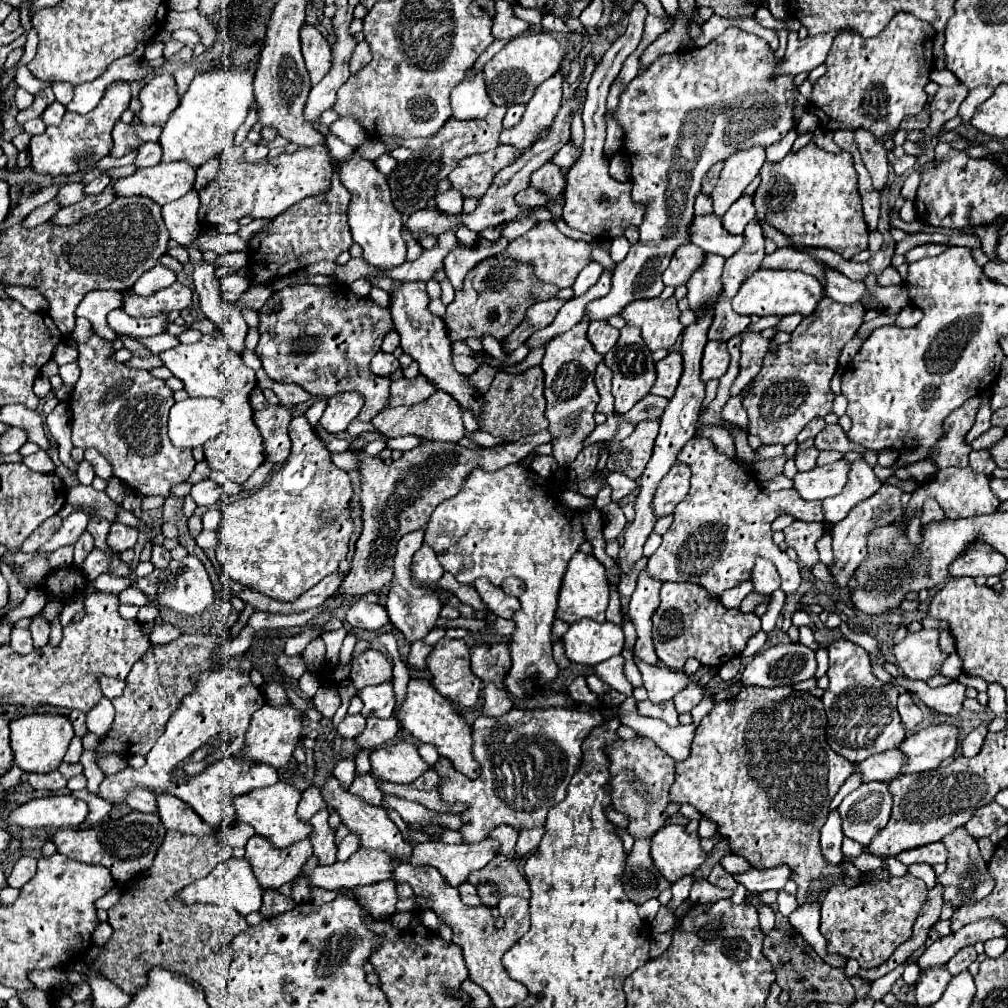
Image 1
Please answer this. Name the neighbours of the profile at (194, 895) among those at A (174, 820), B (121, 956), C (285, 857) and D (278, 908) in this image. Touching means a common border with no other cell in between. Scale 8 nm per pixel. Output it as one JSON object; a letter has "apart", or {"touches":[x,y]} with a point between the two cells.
{"A":"apart","B":{"touches":[211,904]},"C":{"touches":[253,873]},"D":{"touches":[261,899]}}

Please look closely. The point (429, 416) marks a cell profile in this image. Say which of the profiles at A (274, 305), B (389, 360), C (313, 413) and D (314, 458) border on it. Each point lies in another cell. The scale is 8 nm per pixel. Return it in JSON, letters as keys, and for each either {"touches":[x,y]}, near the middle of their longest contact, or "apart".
{"A":{"touches":[378,413]},"B":"apart","C":"apart","D":"apart"}

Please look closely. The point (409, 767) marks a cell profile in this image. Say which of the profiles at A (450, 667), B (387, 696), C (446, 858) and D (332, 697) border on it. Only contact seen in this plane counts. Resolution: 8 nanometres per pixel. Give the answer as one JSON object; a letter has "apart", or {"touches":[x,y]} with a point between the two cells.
{"A":"apart","B":"apart","C":"apart","D":"apart"}

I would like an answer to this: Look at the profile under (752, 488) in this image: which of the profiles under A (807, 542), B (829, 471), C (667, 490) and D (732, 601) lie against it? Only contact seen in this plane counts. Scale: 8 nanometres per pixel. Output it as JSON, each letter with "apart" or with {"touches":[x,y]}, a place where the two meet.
{"A":{"touches":[809,521]},"B":{"touches":[805,499]},"C":{"touches":[689,483]},"D":{"touches":[733,587]}}

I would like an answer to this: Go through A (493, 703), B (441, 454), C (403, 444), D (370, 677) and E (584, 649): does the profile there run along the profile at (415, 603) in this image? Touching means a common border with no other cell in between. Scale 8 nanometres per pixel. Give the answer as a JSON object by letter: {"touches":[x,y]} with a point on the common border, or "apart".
{"A":"apart","B":{"touches":[396,552]},"C":"apart","D":"apart","E":"apart"}

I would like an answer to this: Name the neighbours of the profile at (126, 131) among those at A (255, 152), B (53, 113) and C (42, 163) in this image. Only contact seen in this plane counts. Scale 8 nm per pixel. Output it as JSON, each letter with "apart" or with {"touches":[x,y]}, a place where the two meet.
{"A":"apart","B":"apart","C":{"touches":[112,138]}}

